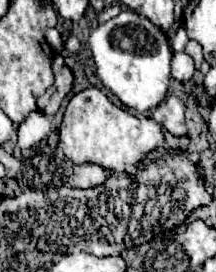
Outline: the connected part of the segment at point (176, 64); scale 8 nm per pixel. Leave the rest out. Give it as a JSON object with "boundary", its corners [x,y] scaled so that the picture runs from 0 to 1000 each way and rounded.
{"boundary":[[[829,191],[829,199],[801,199],[801,221],[792,221],[792,279],[829,301],[866,301],[884,294],[903,272],[903,243],[894,243],[894,213],[856,191]]]}

